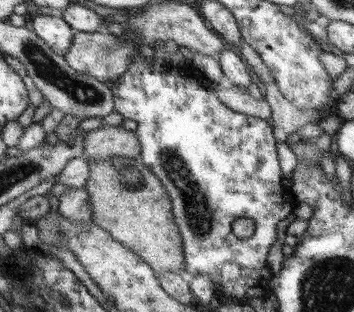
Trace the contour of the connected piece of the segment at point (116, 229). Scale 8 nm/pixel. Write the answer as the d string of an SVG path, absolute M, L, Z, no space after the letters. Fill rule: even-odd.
M90 159L90 176L85 190L93 207L92 223L110 231L110 235L140 255L157 275L183 273L186 262L181 230L173 217L172 198L161 179L138 159Z

